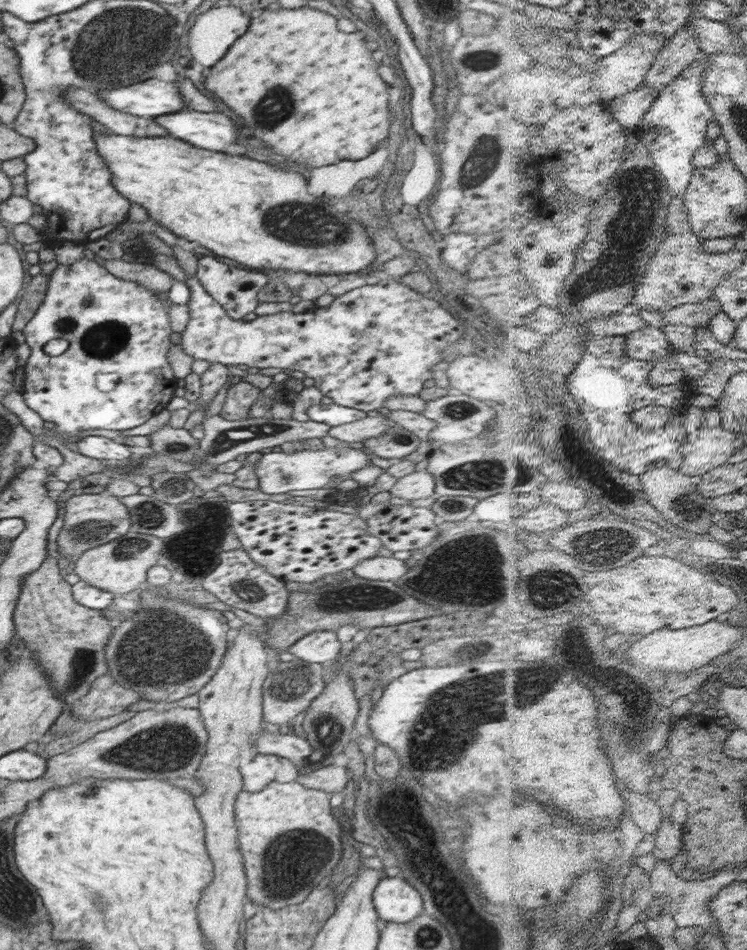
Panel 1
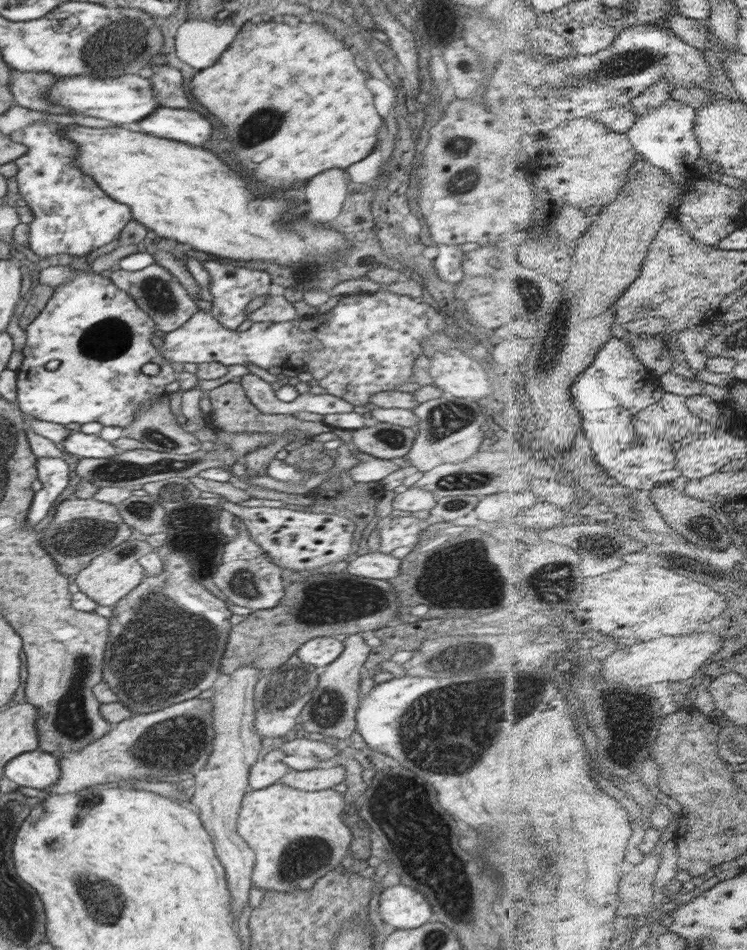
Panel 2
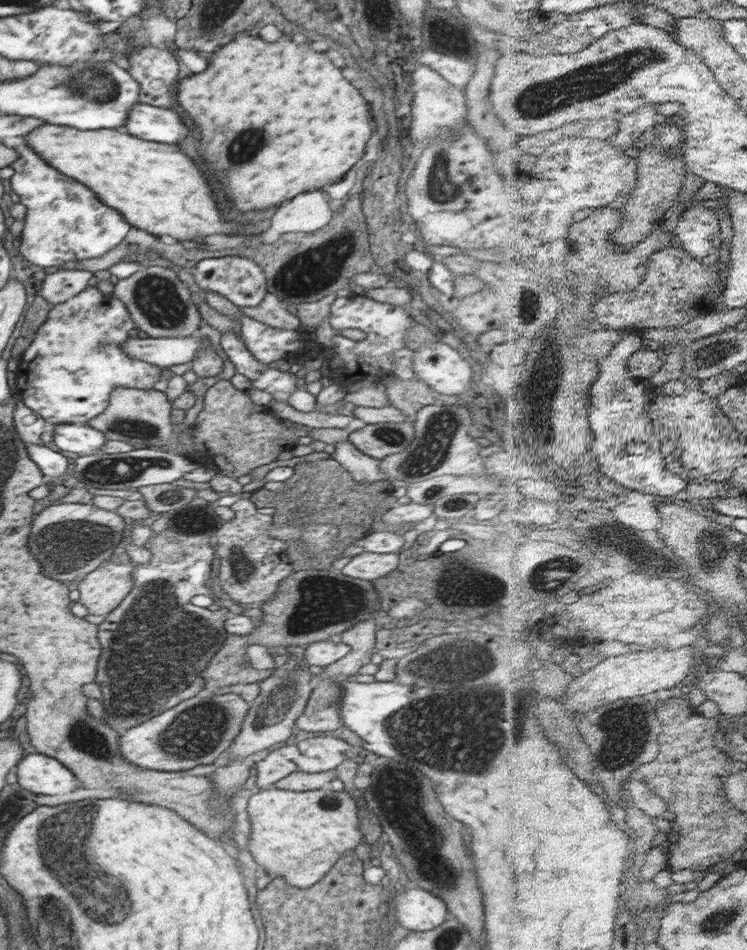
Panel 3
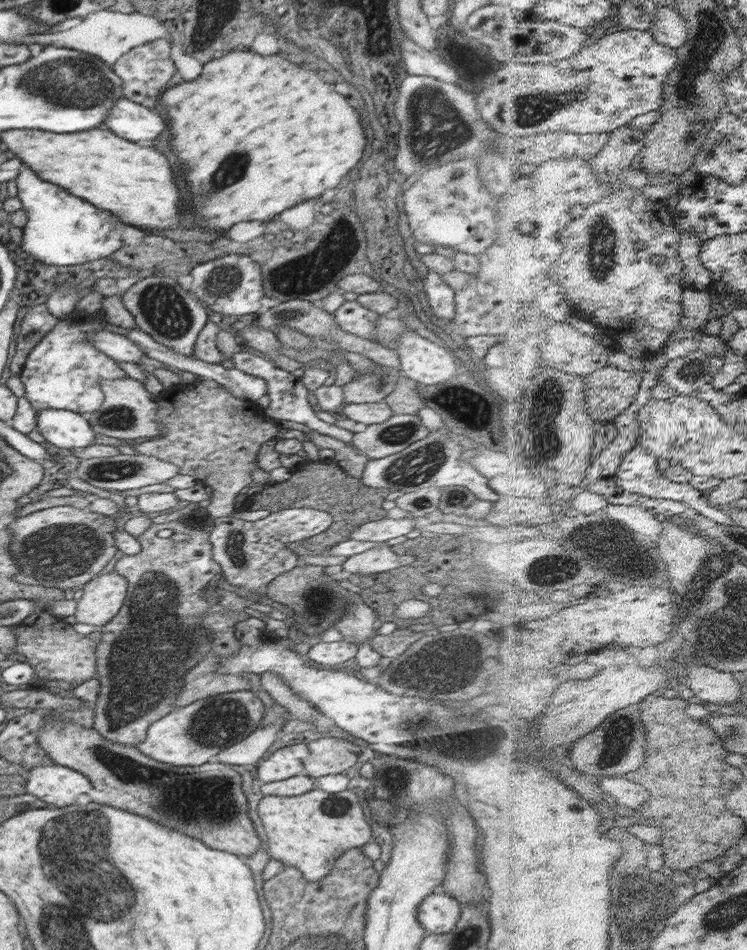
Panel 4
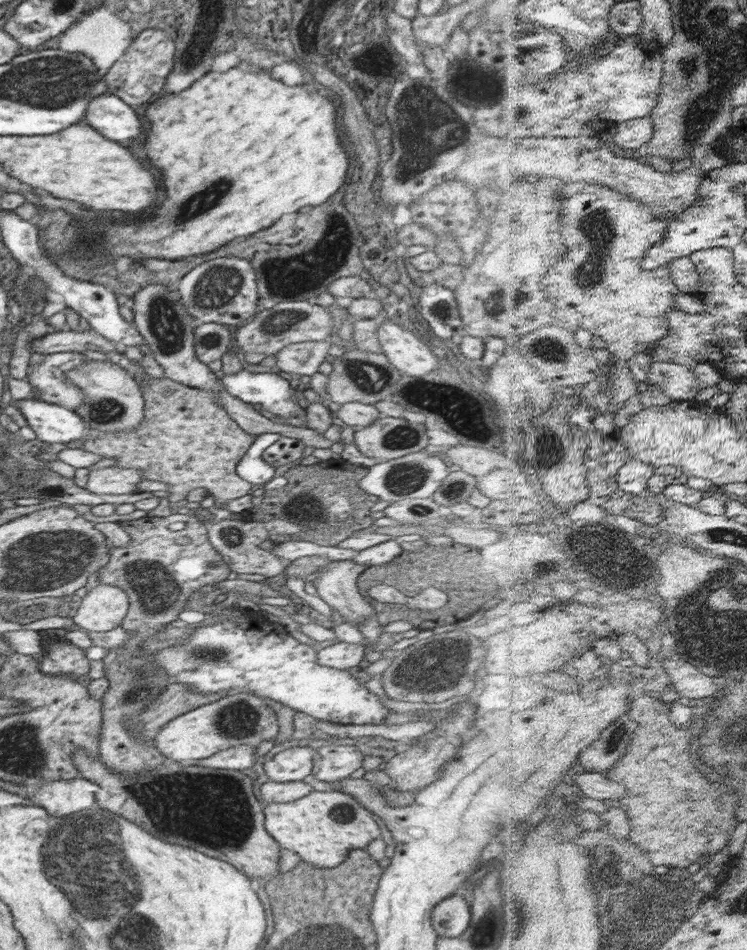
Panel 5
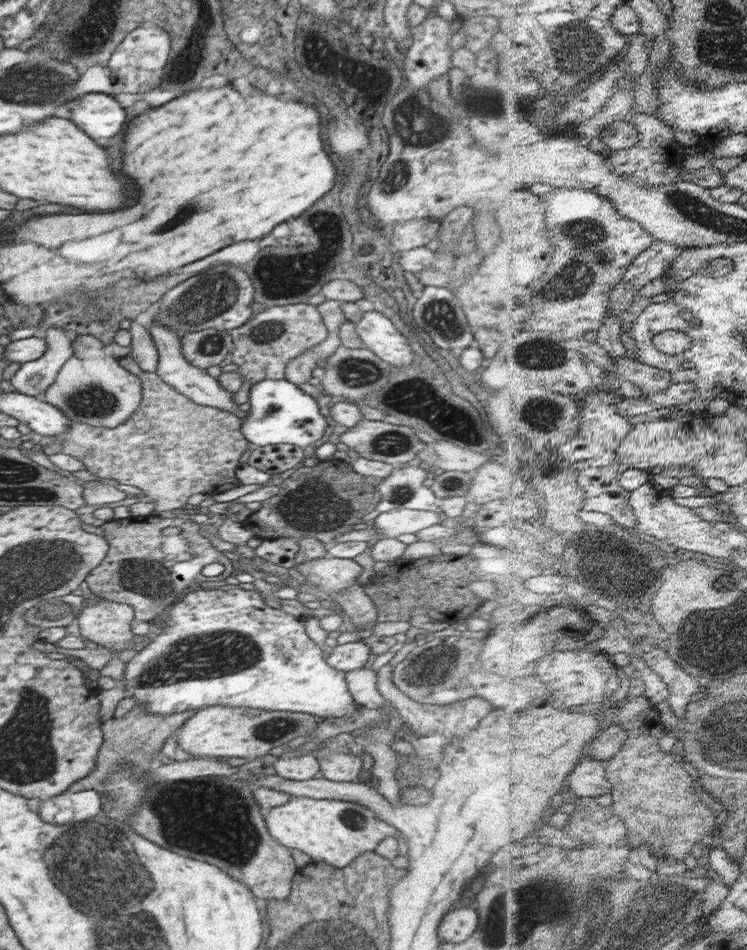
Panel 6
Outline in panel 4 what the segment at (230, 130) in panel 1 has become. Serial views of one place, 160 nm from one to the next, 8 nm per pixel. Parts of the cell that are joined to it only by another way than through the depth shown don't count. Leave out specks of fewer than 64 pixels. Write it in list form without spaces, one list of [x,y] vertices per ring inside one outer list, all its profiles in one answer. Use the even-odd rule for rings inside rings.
[[[126,98],[118,99],[103,120],[103,128],[130,142],[154,140],[166,130],[166,122],[154,109]]]

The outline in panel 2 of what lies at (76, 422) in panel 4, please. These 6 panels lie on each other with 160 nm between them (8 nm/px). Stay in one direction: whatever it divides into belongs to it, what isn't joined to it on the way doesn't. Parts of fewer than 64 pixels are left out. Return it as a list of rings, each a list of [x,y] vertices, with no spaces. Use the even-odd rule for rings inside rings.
[[[79,428],[72,431],[63,441],[64,450],[78,458],[110,458],[118,455],[120,450],[110,442],[102,439],[100,434],[86,434]]]

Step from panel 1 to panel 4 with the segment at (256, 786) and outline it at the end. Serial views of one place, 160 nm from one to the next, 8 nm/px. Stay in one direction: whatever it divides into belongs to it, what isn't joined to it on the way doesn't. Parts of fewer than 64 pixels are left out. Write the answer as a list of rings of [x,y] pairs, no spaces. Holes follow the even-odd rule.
[[[307,740],[280,748],[272,756],[263,758],[258,762],[258,776],[260,776],[260,780],[264,780],[266,783],[292,778],[293,775],[303,773],[304,764],[302,760],[309,756]]]

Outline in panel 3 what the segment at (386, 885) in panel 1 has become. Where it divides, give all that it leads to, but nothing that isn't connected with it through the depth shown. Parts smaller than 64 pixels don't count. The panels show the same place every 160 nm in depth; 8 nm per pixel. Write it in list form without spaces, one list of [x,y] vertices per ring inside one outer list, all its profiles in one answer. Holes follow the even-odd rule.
[[[411,886],[394,898],[396,918],[408,931],[430,931],[451,918],[442,898]]]

